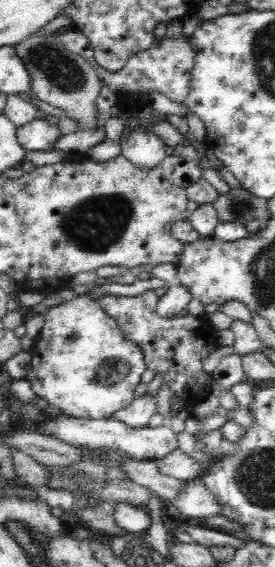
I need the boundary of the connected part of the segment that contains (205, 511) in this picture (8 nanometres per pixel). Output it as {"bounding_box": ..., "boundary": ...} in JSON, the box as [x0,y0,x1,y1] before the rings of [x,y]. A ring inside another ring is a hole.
{"bounding_box":[174,480,223,519],"boundary":[[[190,480],[174,500],[174,505],[185,516],[208,519],[223,515],[216,496],[202,483],[202,480]]]}

